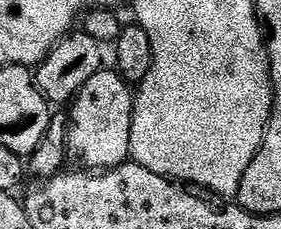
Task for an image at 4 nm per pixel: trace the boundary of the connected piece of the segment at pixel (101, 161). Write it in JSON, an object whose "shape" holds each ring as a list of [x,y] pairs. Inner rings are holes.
{"shape":[[[117,70],[98,71],[69,104],[67,156],[86,169],[109,169],[127,162],[130,159],[134,97],[131,84]]]}

